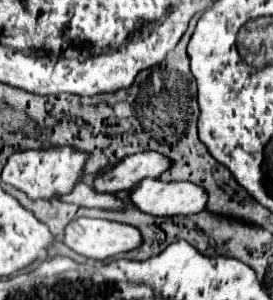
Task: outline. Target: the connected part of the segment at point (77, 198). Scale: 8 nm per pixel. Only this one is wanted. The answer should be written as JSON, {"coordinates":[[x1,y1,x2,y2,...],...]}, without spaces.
{"coordinates":[[77,182,69,194,61,196,61,200,87,208,121,208,121,202,115,196,99,196,87,182]]}

